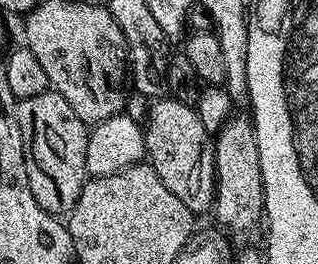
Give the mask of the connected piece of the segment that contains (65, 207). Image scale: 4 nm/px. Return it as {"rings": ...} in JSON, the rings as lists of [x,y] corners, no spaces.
{"rings":[[[54,91],[20,101],[19,122],[21,135],[25,135],[27,178],[37,203],[47,213],[70,214],[88,180],[85,168],[88,126],[63,96]]]}

